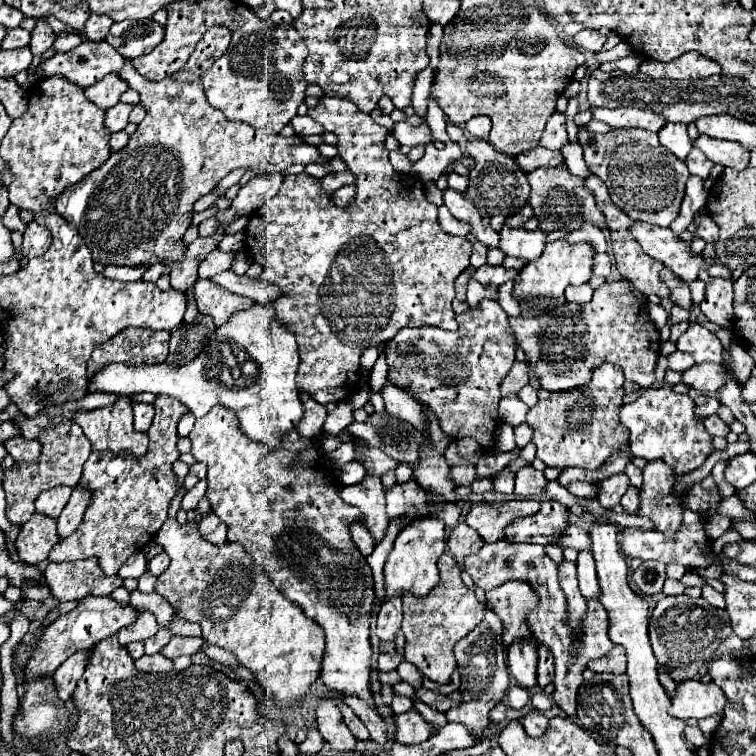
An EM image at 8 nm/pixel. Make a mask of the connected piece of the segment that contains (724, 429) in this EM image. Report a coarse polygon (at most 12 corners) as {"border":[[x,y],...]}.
{"border":[[716,414],[704,420],[704,426],[712,436],[722,436],[730,432],[730,426]]}

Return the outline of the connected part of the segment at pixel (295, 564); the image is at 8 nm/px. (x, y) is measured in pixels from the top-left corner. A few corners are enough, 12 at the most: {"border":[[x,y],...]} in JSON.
{"border":[[198,418],[206,498],[326,634],[320,680],[376,708],[360,512],[292,430]]}

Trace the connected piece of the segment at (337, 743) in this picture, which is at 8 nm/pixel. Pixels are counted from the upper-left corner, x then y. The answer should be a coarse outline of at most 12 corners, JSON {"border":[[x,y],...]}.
{"border":[[336,702],[316,710],[320,734],[336,752],[354,752],[356,738]]}

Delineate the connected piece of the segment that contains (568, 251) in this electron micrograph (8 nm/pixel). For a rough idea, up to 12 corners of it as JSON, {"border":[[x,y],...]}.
{"border":[[586,242],[546,244],[516,276],[520,304],[562,298],[592,278]]}

